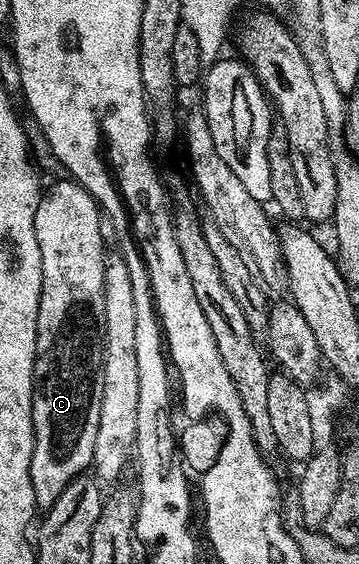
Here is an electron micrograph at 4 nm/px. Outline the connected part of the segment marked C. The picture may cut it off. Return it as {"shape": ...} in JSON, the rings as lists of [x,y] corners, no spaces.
{"shape":[[[75,181],[67,182],[56,183],[41,194],[38,213],[34,217],[42,257],[42,289],[36,326],[36,370],[32,381],[32,424],[36,444],[30,461],[30,481],[34,485],[34,501],[40,509],[52,507],[62,489],[91,468],[94,437],[98,437],[98,413],[102,409],[102,211],[86,188]]]}

